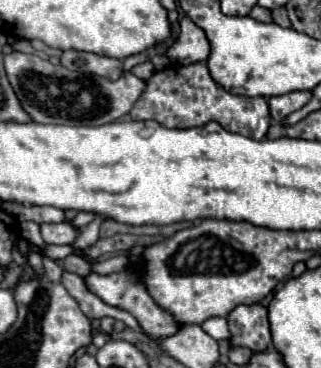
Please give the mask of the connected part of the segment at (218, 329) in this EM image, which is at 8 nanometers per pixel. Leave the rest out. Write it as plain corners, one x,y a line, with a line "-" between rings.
211,317
207,319
201,329
211,335
213,339
229,339
229,329
227,329
227,321
223,317

